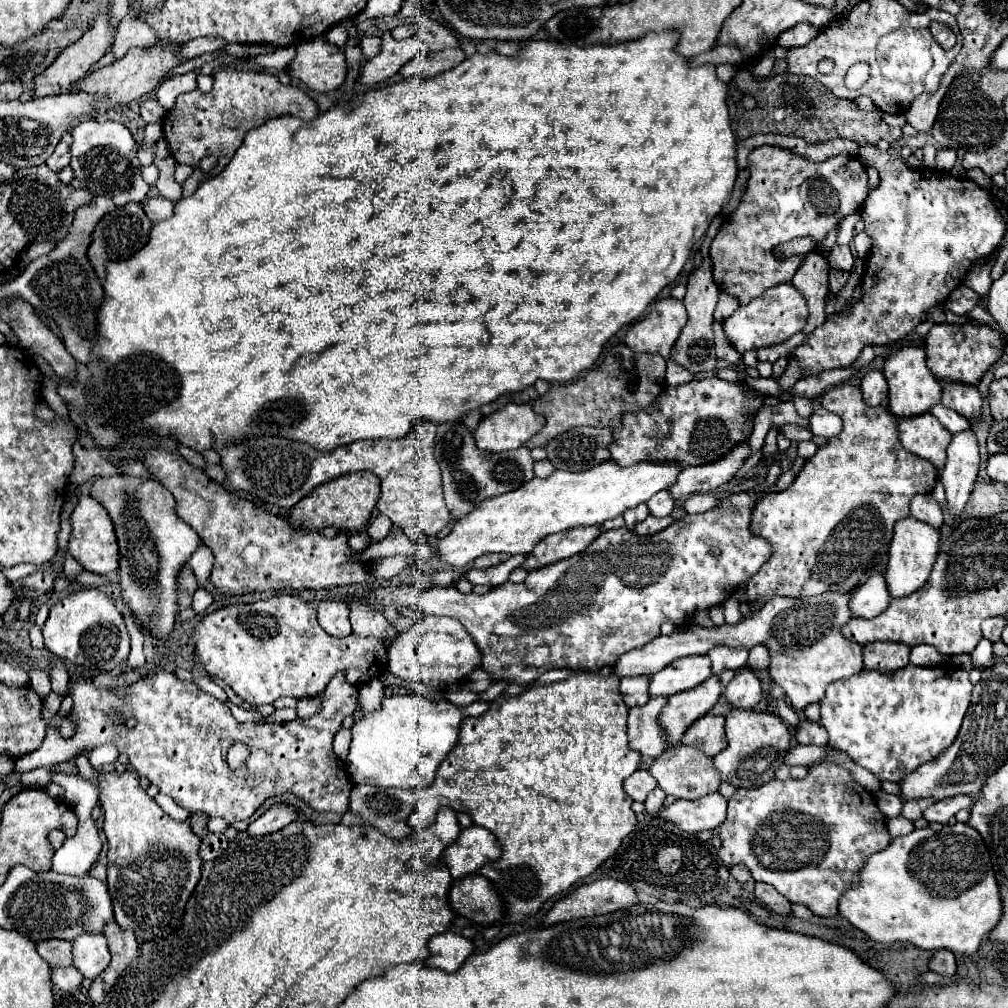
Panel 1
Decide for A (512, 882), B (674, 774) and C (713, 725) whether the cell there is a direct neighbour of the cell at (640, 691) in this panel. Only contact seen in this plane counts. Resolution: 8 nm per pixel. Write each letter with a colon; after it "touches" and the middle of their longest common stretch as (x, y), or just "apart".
A: touches (621, 695)
B: apart
C: apart

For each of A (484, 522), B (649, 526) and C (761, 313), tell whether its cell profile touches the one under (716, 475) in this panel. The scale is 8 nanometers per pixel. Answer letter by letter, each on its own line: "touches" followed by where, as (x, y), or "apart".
A: touches (675, 479)
B: apart
C: apart

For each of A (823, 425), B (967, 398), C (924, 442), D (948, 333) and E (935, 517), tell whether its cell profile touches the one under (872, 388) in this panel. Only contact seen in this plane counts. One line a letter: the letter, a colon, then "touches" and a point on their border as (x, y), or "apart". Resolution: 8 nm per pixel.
A: apart
B: apart
C: apart
D: apart
E: apart

